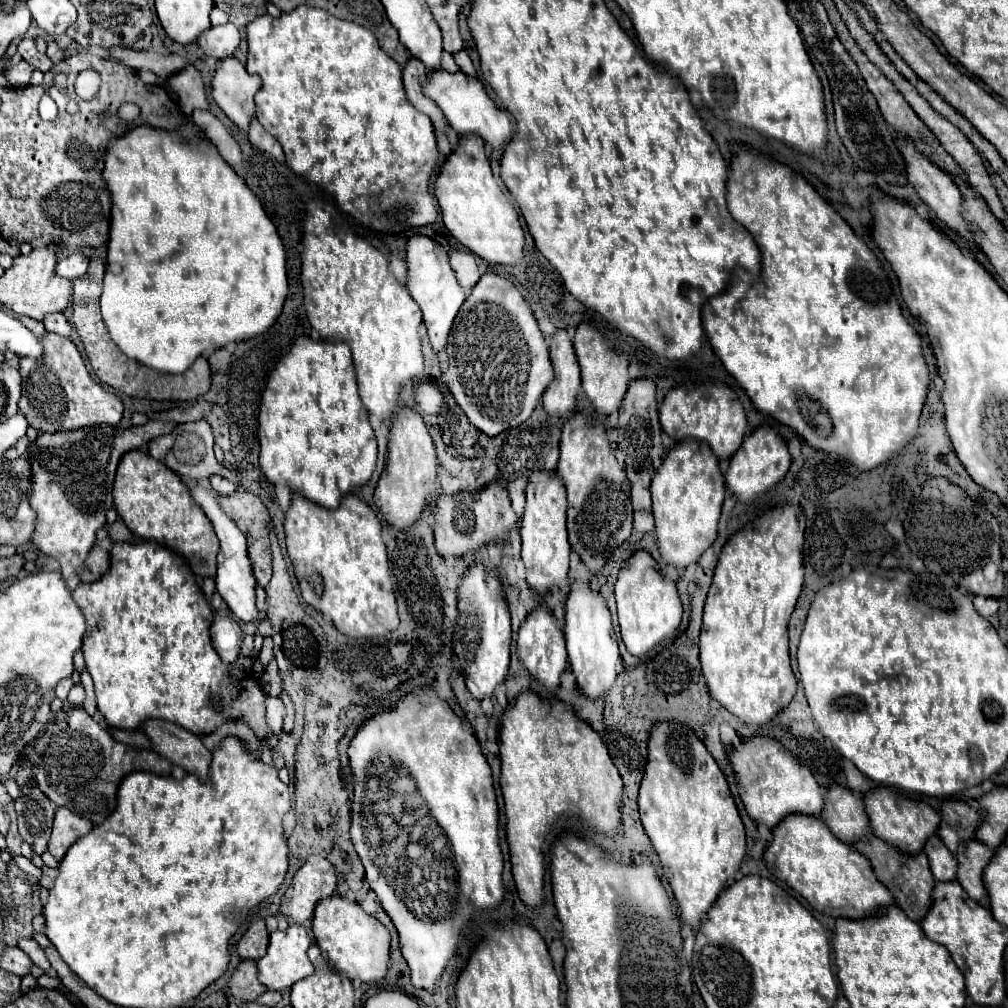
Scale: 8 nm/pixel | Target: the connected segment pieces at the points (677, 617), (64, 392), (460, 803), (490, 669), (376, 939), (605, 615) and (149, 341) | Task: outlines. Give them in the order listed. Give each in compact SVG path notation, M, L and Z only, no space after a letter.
M636 551L626 563L628 565L620 569L618 581L614 587L620 635L630 655L644 657L650 649L660 645L664 639L670 639L676 635L676 629L682 621L682 603L676 593L676 583L672 583L656 569L658 565L654 565L656 561L650 557L650 553Z
M44 333L44 335L42 335L42 343L44 343L44 357L42 357L42 359L20 359L20 375L22 375L22 397L20 397L20 411L26 415L28 425L30 425L30 427L34 427L38 433L78 431L78 429L92 427L92 425L100 425L100 423L118 425L118 423L120 423L120 419L122 419L122 411L124 411L122 401L120 401L116 395L112 395L110 391L104 391L104 387L102 387L102 385L98 385L98 383L90 377L90 373L88 373L88 369L86 369L86 365L84 365L84 361L82 361L82 357L80 357L80 353L78 353L76 345L74 345L70 339L66 339L66 337L60 337L60 335L50 335L50 333Z
M432 689L420 691L416 695L406 695L398 701L398 705L392 711L384 711L372 719L368 719L358 733L354 735L350 749L350 767L354 773L354 805L352 805L352 829L350 829L350 839L356 847L356 853L360 855L360 861L366 869L366 881L370 889L376 893L378 901L382 903L384 911L392 919L392 923L398 929L400 935L400 947L402 947L402 957L406 959L412 975L412 985L418 989L424 989L428 993L434 993L440 977L448 965L448 961L456 955L458 945L464 941L464 931L470 925L470 919L478 911L490 911L502 903L504 897L504 881L502 881L502 869L504 869L504 855L500 849L500 837L498 837L498 803L496 803L496 793L492 785L492 771L486 763L486 757L480 751L480 745L474 735L470 735L460 717L454 715L450 705L442 699L436 697Z
M472 565L458 589L458 641L454 645L468 691L474 699L490 699L494 689L506 681L510 665L510 613L498 577L484 571L482 565Z
M346 897L322 899L312 917L312 931L318 947L338 973L352 981L360 979L362 983L380 983L386 979L390 959L390 933L378 919L364 913L358 903L352 903Z
M582 583L570 585L570 593L566 601L564 635L566 635L566 651L568 651L570 669L576 677L580 691L592 701L604 699L606 691L614 687L614 681L622 669L622 659L618 653L618 643L614 637L614 627L612 627L606 601L600 593L592 591L588 585L582 585Z
M190 121L190 127L184 131L168 133L156 131L152 127L136 127L128 131L124 137L110 143L104 159L104 179L112 193L112 223L110 223L110 241L108 241L108 265L104 275L104 289L100 295L102 319L108 327L112 341L120 347L120 351L138 361L140 365L160 371L160 373L184 373L200 355L222 349L228 343L240 343L264 333L278 319L282 305L288 295L288 279L286 279L286 255L284 245L278 237L274 223L268 219L266 211L258 203L256 195L248 189L248 185L234 173L234 169L220 157L218 149L208 141L208 137Z

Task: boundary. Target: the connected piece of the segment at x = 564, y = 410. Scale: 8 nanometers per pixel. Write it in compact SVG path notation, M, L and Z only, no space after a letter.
M564 329L556 331L552 337L550 359L556 379L546 389L546 395L542 395L544 409L550 417L570 419L576 409L576 395L580 389L580 369L572 349L572 341Z

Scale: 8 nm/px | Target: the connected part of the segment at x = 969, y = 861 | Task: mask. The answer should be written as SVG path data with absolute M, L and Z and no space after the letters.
M972 839L970 843L964 845L960 853L956 853L956 859L960 863L958 883L974 901L980 901L982 897L988 895L982 875L988 863L992 861L992 857L994 857L994 851L990 851L990 847L986 847L984 843L978 843L978 839Z

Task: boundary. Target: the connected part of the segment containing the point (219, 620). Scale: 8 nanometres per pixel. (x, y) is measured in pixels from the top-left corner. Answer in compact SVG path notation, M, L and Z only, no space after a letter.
M214 613L210 637L212 637L214 649L218 651L218 655L224 661L234 663L238 659L238 651L240 651L240 643L242 643L242 629L236 619Z

